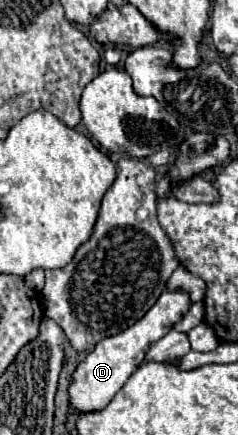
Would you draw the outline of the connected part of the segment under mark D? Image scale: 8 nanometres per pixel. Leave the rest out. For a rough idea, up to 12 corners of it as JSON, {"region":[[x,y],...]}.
{"region":[[162,292],[134,326],[102,338],[68,386],[74,412],[110,404],[150,344],[188,312]]}

